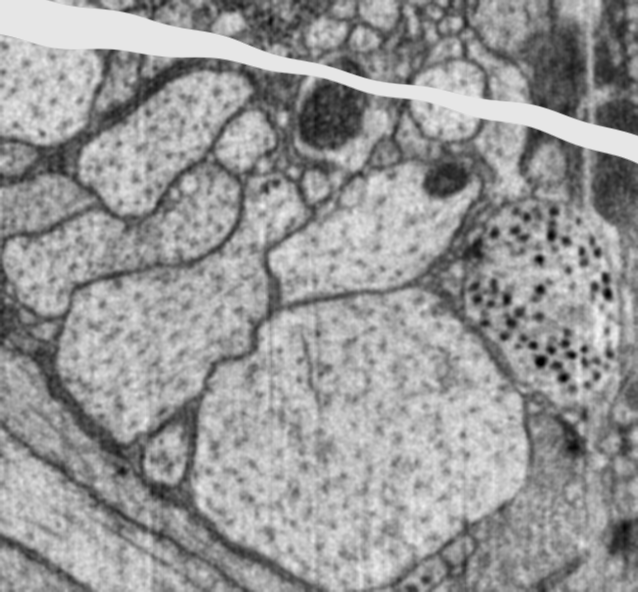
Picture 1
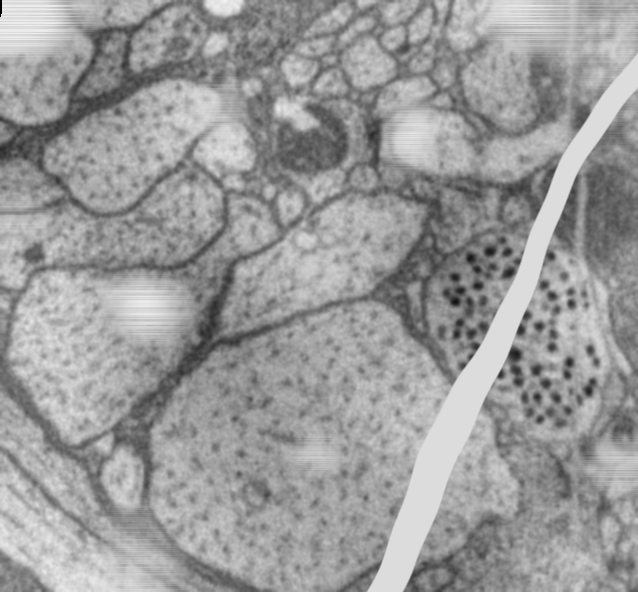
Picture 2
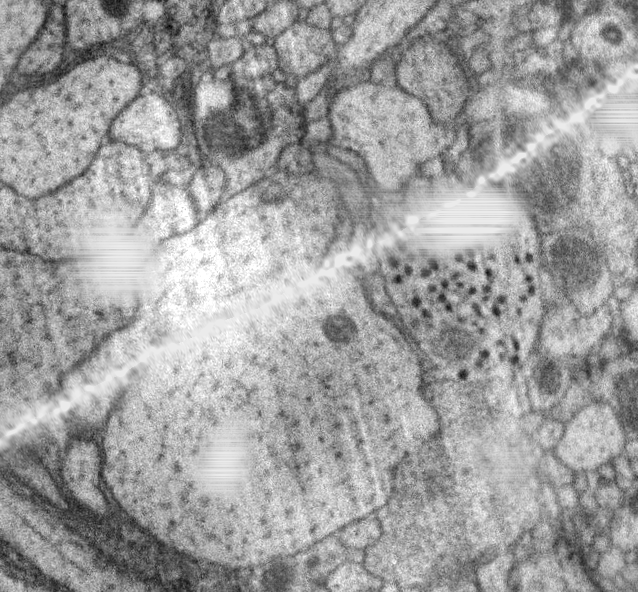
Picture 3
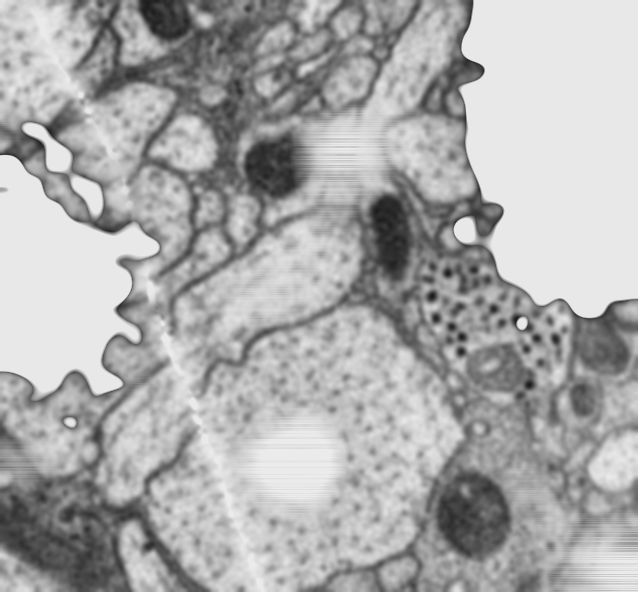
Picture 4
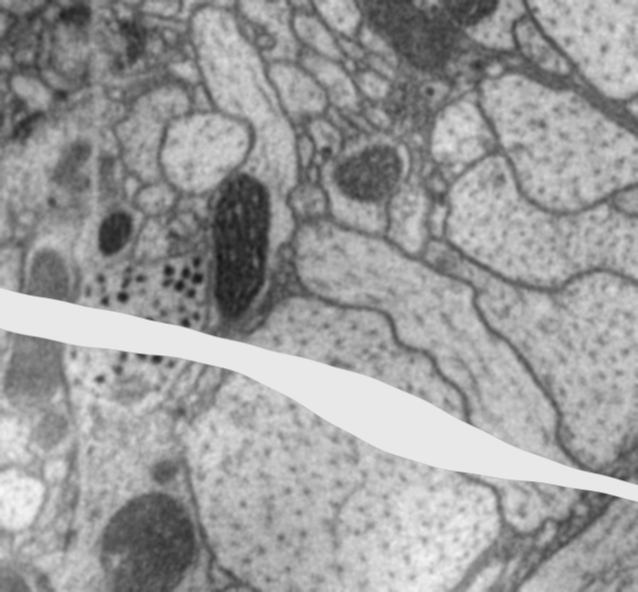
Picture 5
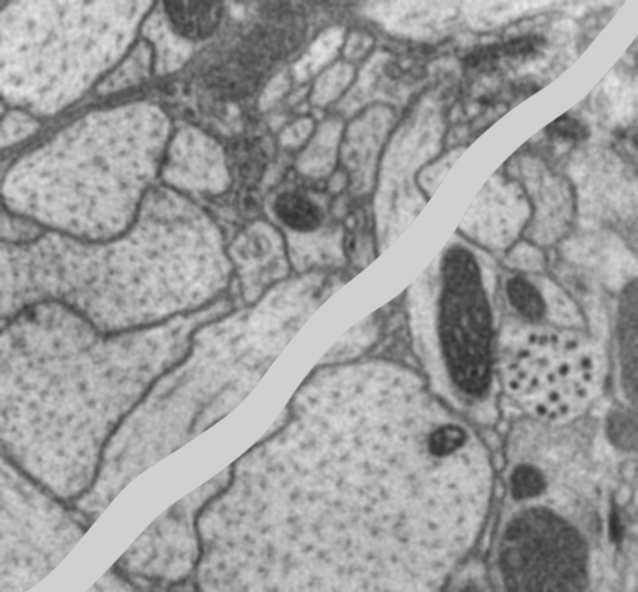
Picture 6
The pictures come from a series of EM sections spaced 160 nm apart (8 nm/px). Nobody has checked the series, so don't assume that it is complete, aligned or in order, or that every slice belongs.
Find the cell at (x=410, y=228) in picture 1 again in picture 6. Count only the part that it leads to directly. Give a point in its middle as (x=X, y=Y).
(x=226, y=374)

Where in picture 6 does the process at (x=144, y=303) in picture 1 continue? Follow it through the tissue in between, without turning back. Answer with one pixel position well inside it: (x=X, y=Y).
(x=53, y=389)

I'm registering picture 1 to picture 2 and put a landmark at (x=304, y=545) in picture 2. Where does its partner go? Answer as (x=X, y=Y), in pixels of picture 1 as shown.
(x=345, y=540)

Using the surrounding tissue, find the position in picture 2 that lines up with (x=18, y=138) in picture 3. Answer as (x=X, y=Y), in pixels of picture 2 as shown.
(x=82, y=157)

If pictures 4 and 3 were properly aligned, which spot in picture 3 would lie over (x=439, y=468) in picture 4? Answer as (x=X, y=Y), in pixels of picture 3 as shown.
(x=399, y=442)

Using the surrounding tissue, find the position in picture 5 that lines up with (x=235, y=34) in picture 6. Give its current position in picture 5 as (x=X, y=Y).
(x=427, y=8)

